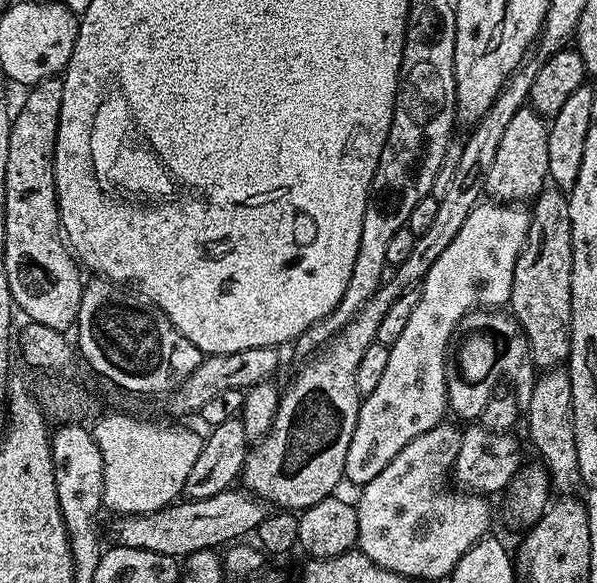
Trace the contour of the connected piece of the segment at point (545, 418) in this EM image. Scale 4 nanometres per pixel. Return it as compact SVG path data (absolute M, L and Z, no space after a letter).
M567 367L550 368L541 371L536 378L534 390L530 390L530 402L526 406L528 436L536 447L539 459L548 470L552 487L557 493L572 494L581 487L580 467L578 466L578 442L574 438L572 421L572 383Z

